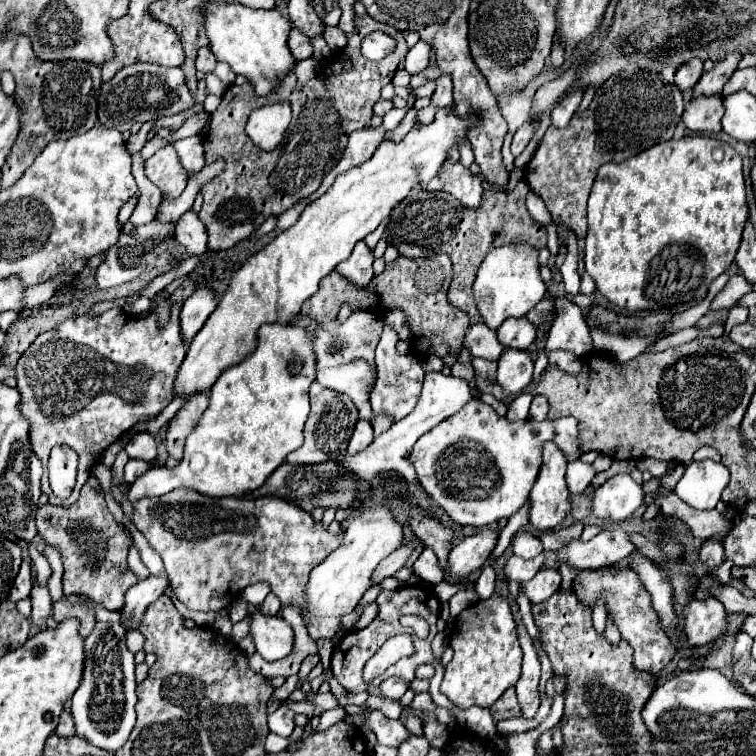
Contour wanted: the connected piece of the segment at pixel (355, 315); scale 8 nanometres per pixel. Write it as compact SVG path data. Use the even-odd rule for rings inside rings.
M366 310L352 312L344 324L340 324L336 320L318 324L318 328L316 328L316 362L318 362L318 368L338 366L338 364L350 362L354 358L366 358L368 362L372 362L376 342L380 340L380 330L382 330L382 318L378 318L376 314L366 312Z

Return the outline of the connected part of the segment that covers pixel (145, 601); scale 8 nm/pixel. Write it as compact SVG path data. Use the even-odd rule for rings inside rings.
M162 572L160 576L138 580L138 584L134 584L126 592L126 604L120 610L120 624L124 626L126 632L136 630L142 624L148 606L162 596L166 586L168 586L168 578L166 572Z

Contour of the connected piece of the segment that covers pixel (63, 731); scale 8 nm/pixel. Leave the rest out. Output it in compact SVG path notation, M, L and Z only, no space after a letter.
M64 712L64 714L60 716L56 734L58 734L60 738L72 738L72 736L76 734L76 730L74 730L74 720L72 720L72 716L70 716L68 712Z

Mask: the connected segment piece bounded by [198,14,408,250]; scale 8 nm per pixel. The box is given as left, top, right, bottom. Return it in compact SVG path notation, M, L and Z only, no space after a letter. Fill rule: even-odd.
M366 14L364 18L356 18L356 30L348 38L346 48L334 54L334 60L340 58L344 66L342 76L334 76L328 68L330 64L326 64L322 66L322 76L316 76L302 86L300 92L296 92L296 76L292 70L292 74L284 78L282 86L278 86L276 94L270 94L270 98L256 96L248 82L242 86L228 86L220 106L212 114L212 122L204 138L206 164L218 158L226 160L226 170L214 180L206 182L200 190L204 204L198 216L208 230L208 248L232 248L236 242L246 240L252 232L256 232L270 214L282 214L298 200L316 192L328 170L340 162L348 136L370 126L370 118L374 114L372 108L380 100L380 90L392 82L394 72L406 54L408 46L404 32L390 28L388 24L380 24ZM374 30L388 32L398 42L398 48L380 62L370 62L360 54L362 38ZM284 100L292 106L292 126L288 128L288 138L284 138L282 146L278 146L274 152L262 152L244 134L248 116L262 106Z

